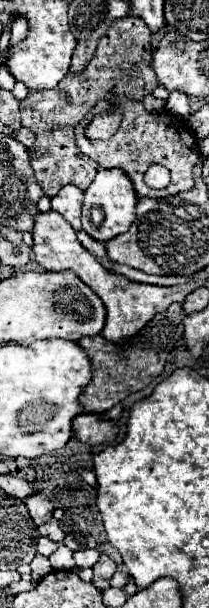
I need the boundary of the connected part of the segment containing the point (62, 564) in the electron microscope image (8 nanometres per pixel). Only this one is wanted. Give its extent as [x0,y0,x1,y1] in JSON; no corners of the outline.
[50,545,74,569]

